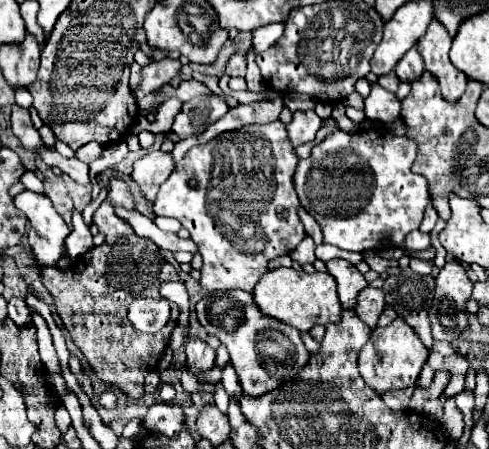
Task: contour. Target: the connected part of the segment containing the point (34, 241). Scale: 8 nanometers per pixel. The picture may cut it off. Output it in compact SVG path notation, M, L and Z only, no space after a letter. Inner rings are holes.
M25 189L15 195L13 201L15 207L23 211L31 223L29 245L33 249L33 259L41 265L55 265L55 261L61 257L69 227L53 209L51 199L45 193Z

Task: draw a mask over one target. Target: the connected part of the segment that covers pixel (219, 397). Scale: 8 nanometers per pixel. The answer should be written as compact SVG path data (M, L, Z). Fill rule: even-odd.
M219 381L219 383L215 383L215 393L213 393L213 397L215 397L215 405L217 405L223 413L227 413L229 395L227 395L227 391L225 391L225 387L223 387L223 383L221 383L221 381Z

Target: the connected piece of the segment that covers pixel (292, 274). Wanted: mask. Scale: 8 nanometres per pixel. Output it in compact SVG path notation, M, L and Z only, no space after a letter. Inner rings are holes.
M287 267L267 271L253 291L255 303L269 317L275 317L299 331L309 331L315 325L329 325L341 319L341 301L337 299L337 285L329 273L305 273Z

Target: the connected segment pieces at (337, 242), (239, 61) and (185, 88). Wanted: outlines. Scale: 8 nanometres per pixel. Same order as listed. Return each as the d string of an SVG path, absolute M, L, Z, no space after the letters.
M361 129L361 131L353 131L353 133L345 133L345 131L335 131L333 135L329 135L327 139L323 139L319 145L313 147L311 155L307 159L301 159L299 165L297 165L297 171L295 171L295 189L297 189L297 195L299 195L299 201L301 201L301 207L313 215L313 219L319 223L319 227L323 229L323 243L329 243L329 245L335 245L339 249L347 249L347 251L383 251L385 247L401 247L403 245L403 239L407 233L411 233L413 229L419 227L421 219L423 219L423 211L429 203L429 185L427 185L427 179L421 177L421 175L415 175L411 173L411 163L415 161L415 143L407 137L397 137L389 131L383 131L381 133L377 129Z
M237 51L237 53L231 55L231 59L227 63L227 73L231 77L245 77L245 67L247 67L245 51Z
M192 79L189 81L182 81L173 93L173 97L186 102L197 96L209 95L211 91L204 84Z

